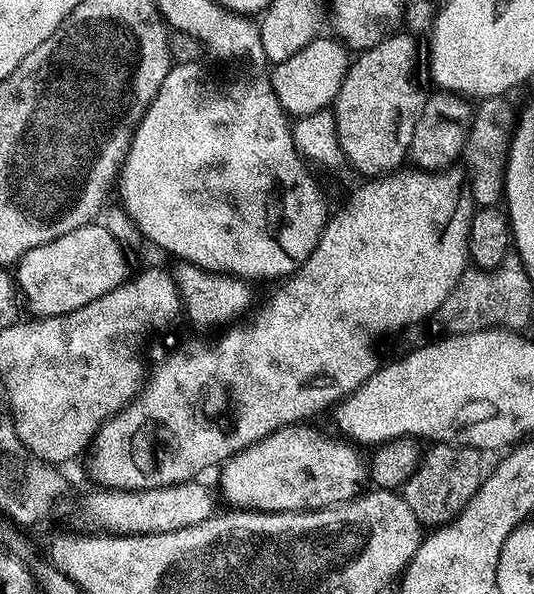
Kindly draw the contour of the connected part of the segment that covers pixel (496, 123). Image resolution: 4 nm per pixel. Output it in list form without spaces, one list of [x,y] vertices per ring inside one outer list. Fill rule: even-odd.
[[[505,96],[487,97],[481,102],[482,105],[473,112],[470,122],[470,140],[466,142],[465,156],[470,156],[470,169],[474,172],[474,178],[469,178],[468,191],[474,196],[475,206],[498,205],[503,200],[505,187],[506,159],[509,155],[511,137],[514,134],[516,124],[516,109],[506,102]]]

